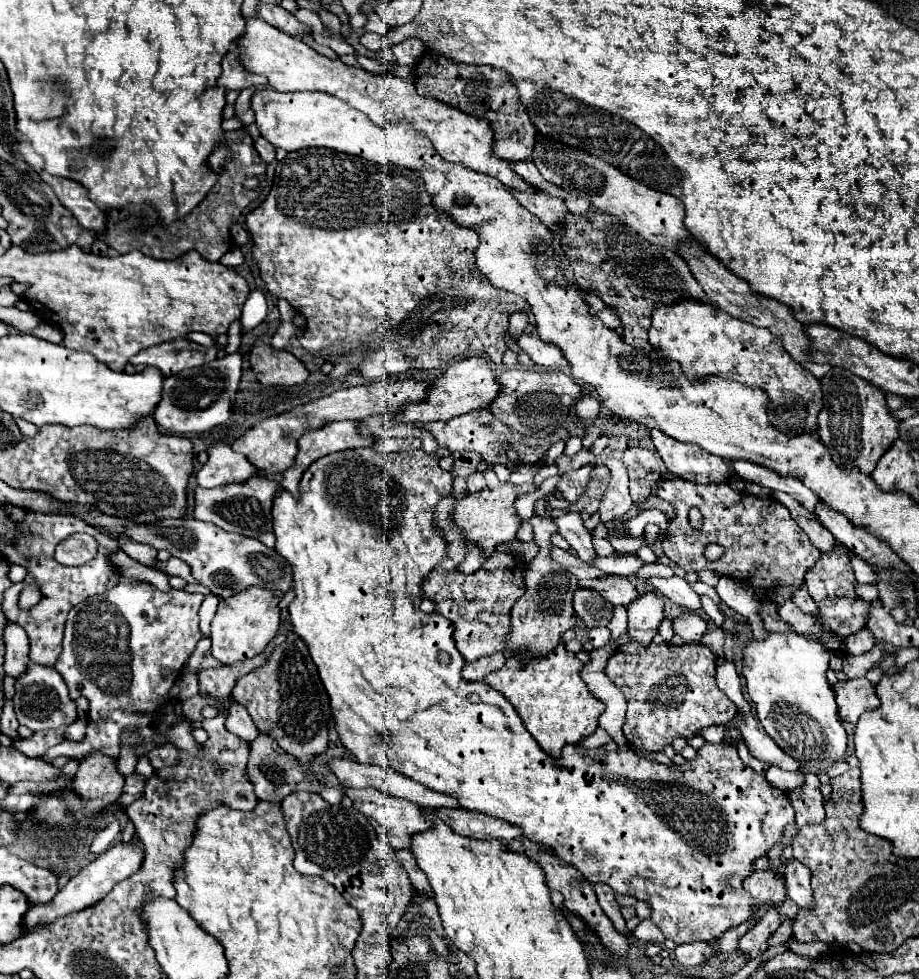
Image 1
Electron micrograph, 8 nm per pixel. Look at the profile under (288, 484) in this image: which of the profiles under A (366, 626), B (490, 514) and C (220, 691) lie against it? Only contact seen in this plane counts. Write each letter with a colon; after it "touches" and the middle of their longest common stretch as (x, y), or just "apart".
A: touches (315, 462)
B: apart
C: apart

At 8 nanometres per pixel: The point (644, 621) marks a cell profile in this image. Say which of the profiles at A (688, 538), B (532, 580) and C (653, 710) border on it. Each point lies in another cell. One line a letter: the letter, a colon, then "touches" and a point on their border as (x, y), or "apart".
A: apart
B: apart
C: touches (640, 644)

